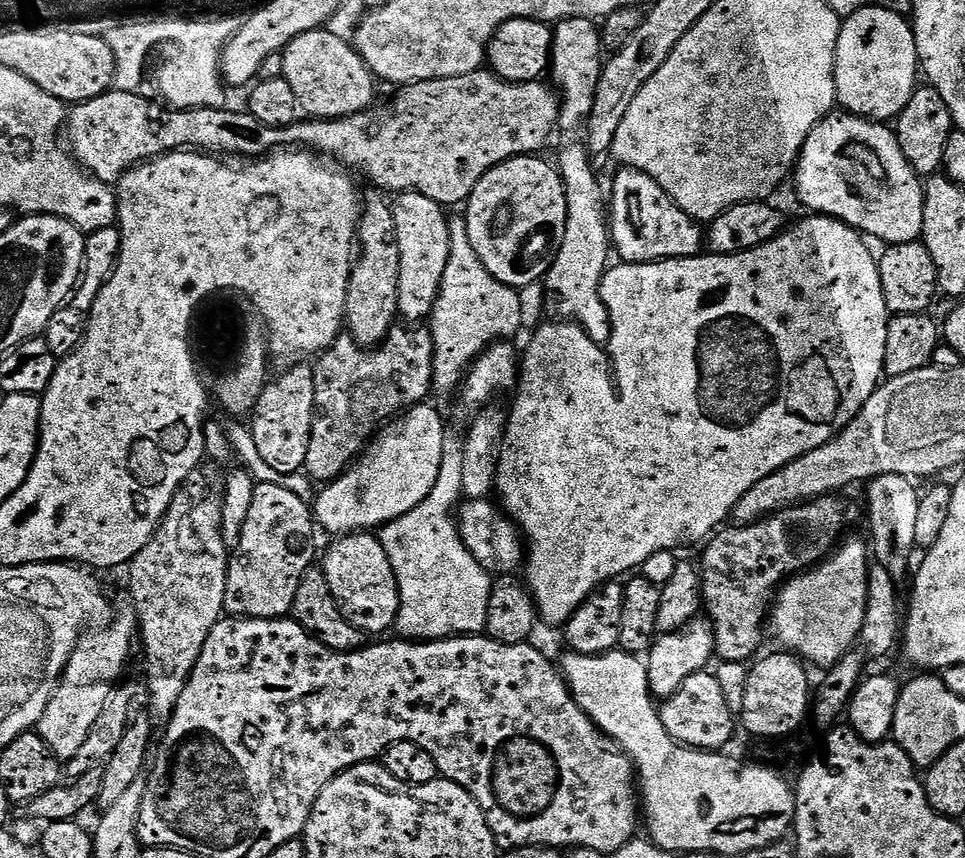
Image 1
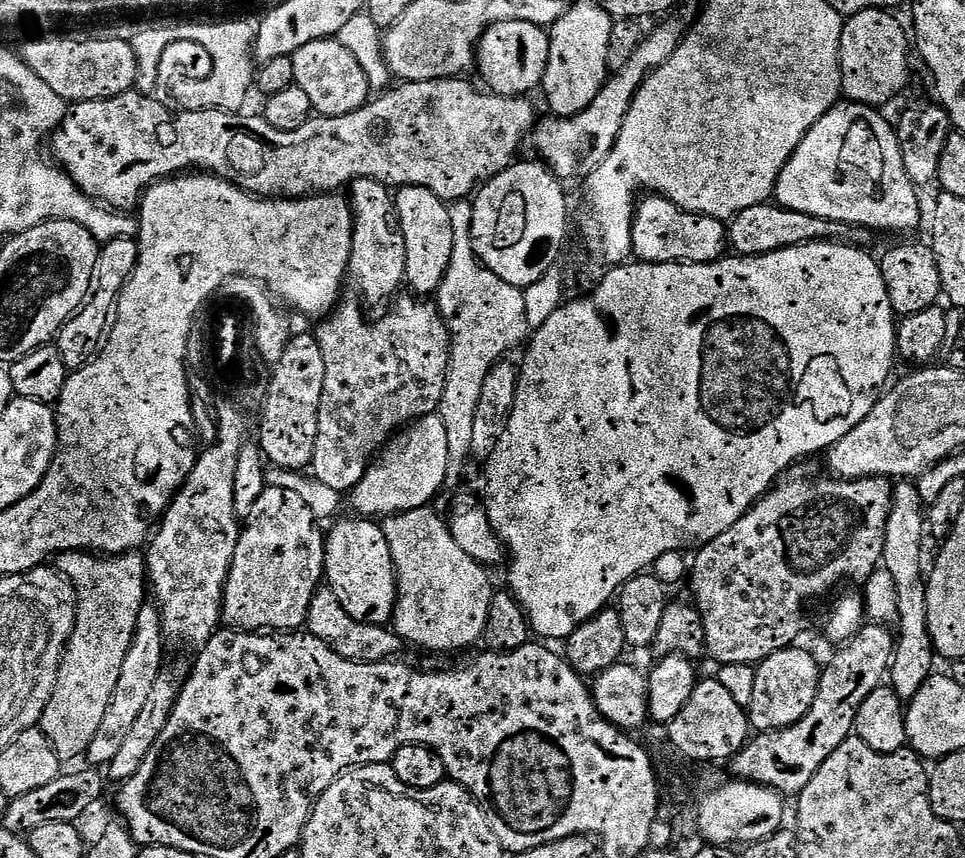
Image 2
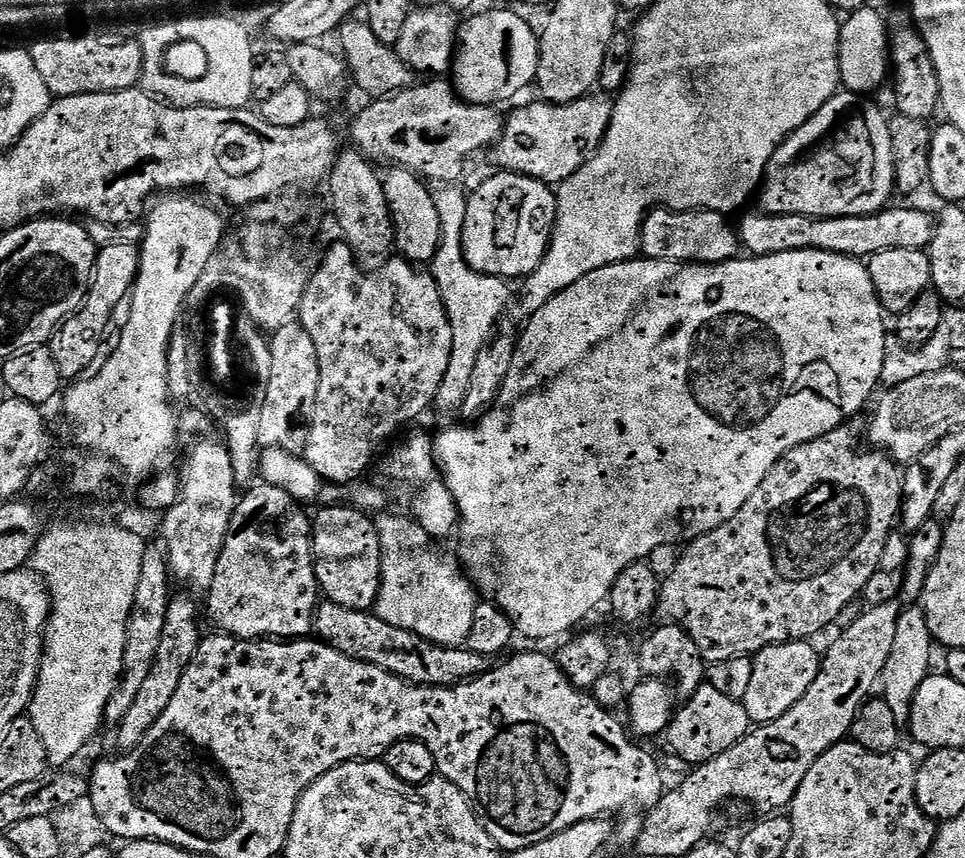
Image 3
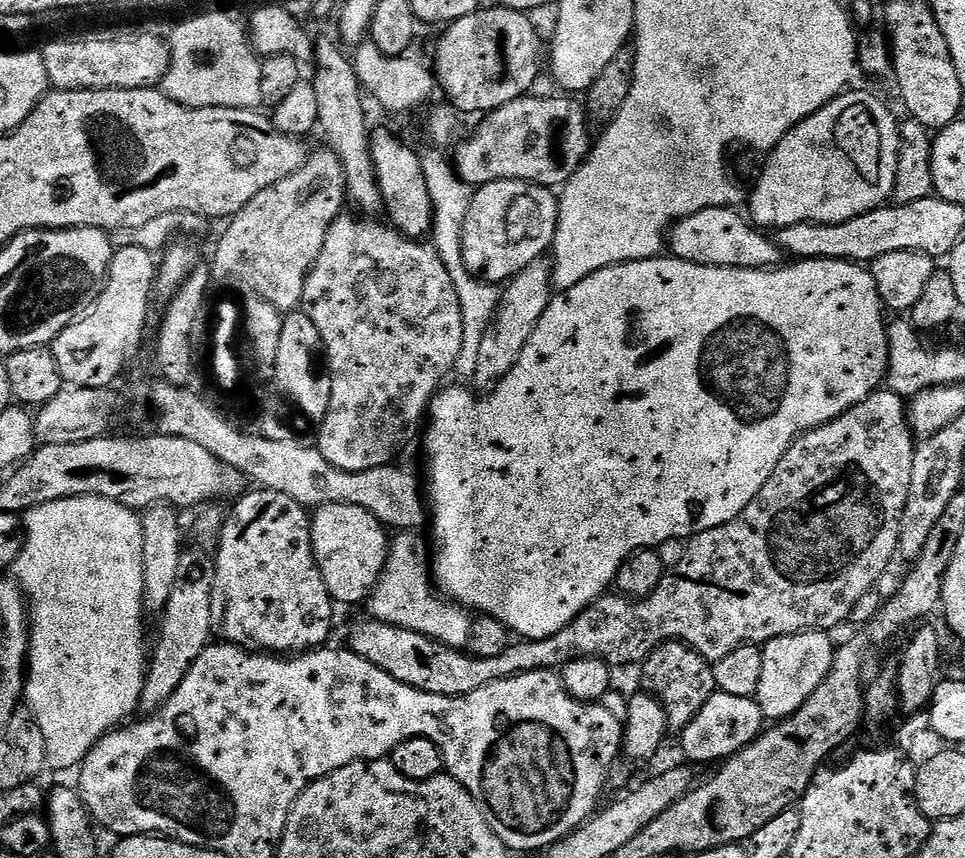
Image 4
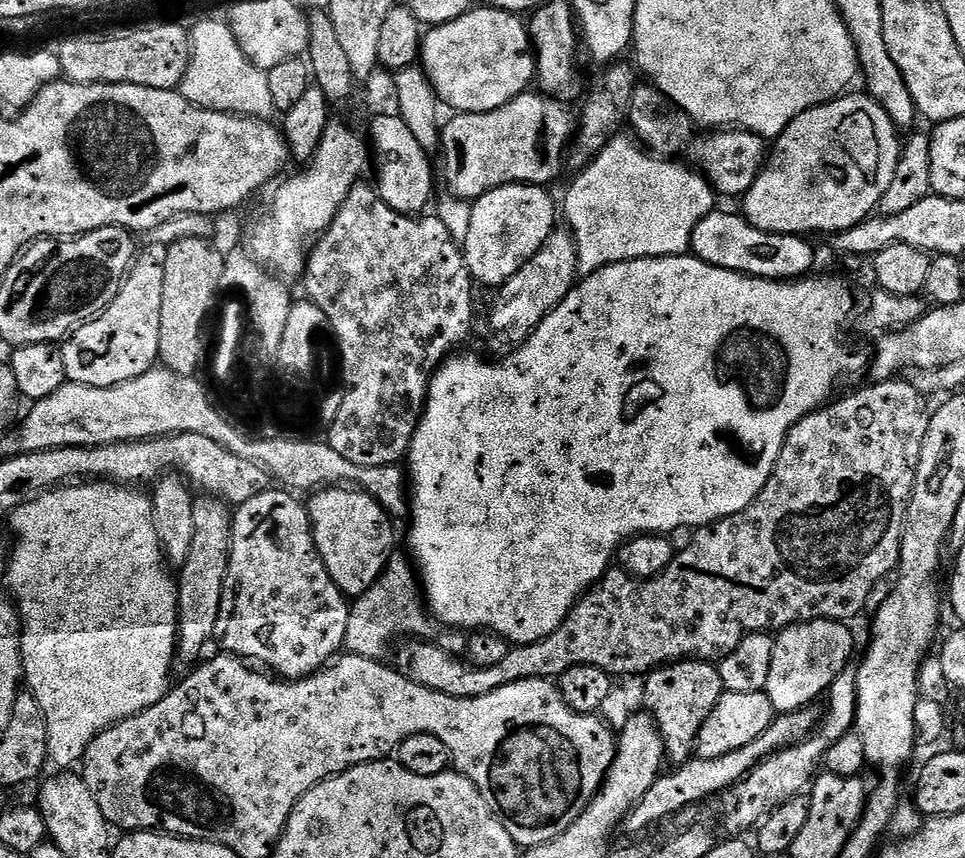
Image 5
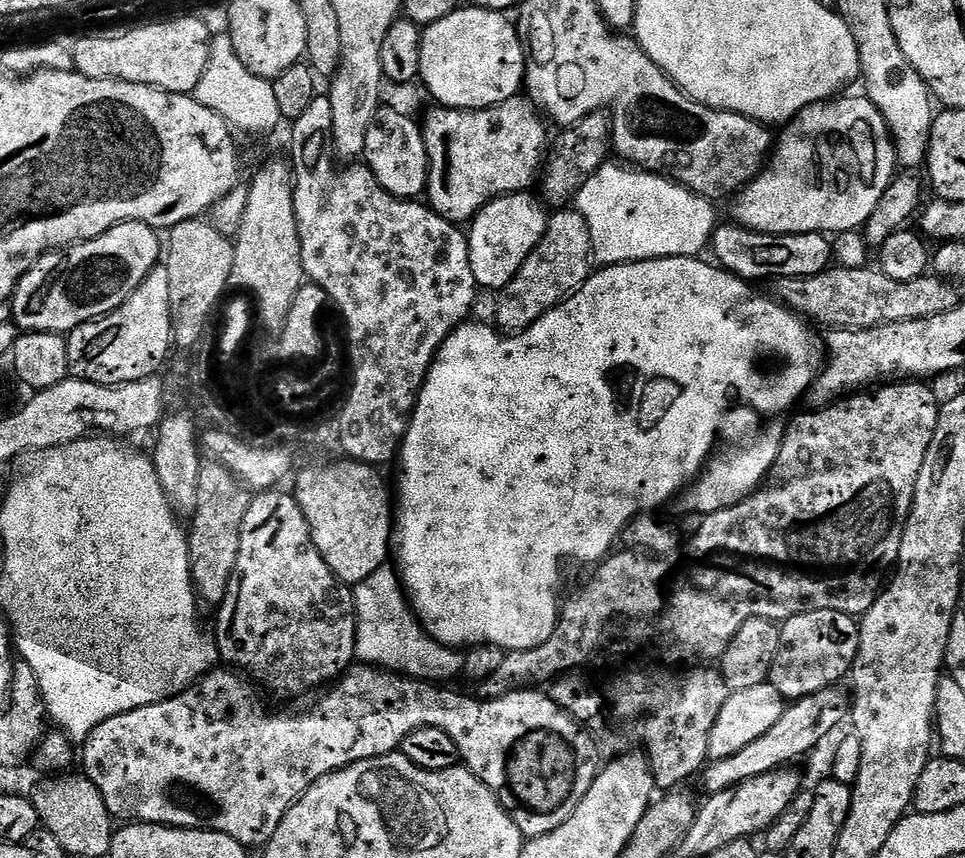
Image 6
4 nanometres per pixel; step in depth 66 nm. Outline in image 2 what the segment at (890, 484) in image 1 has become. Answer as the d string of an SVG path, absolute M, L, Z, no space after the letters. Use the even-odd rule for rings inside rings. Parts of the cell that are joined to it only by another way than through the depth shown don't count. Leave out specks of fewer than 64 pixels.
M897 483L893 489L891 510L888 512L887 528L884 535L882 562L896 586L897 621L898 625L900 624L900 636L897 635L889 663L888 682L891 690L902 700L912 699L931 675L932 656L934 657L925 610L927 585L924 569L922 570L923 504L919 489L913 483Z

